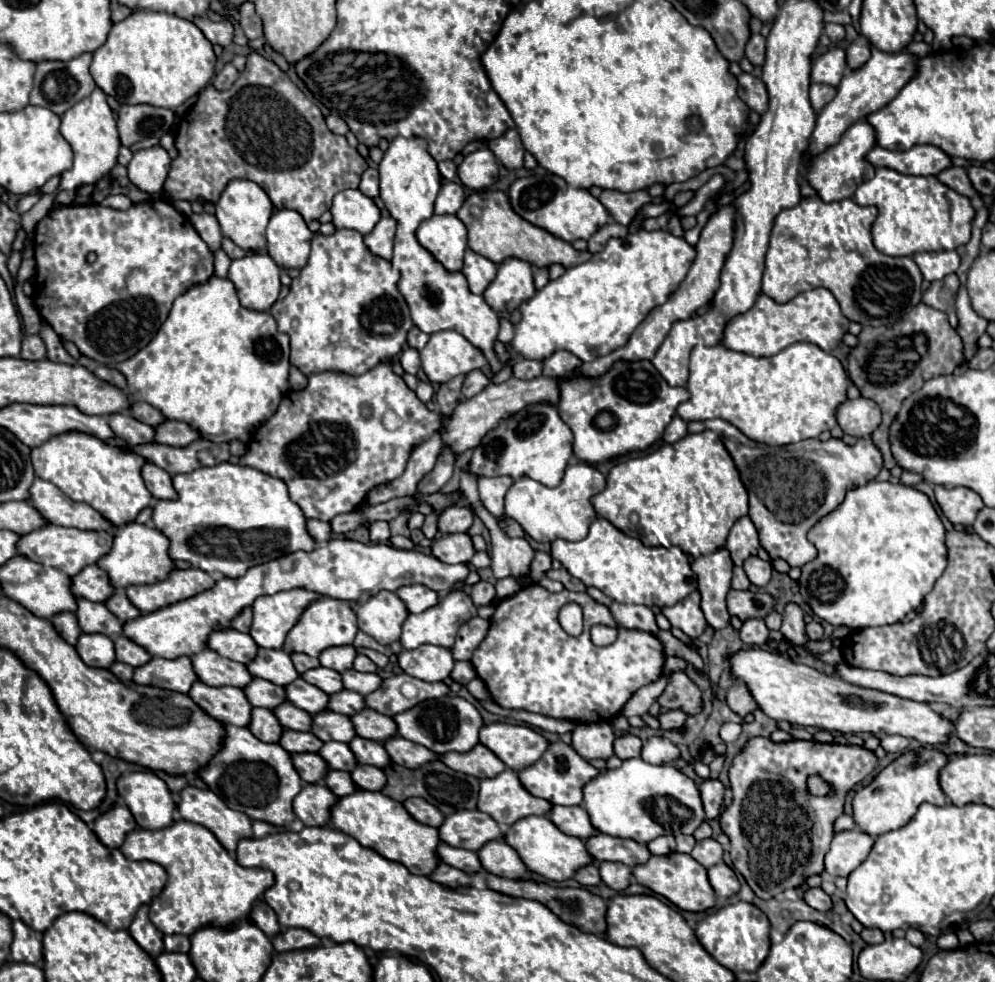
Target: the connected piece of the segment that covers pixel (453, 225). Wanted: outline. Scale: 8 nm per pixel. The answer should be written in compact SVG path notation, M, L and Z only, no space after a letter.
M433 215L419 225L415 237L449 273L461 271L467 229L455 215Z

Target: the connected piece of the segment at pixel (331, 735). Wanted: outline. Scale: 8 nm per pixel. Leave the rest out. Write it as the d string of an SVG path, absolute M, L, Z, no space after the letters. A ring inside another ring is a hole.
M323 711L313 715L313 735L317 735L321 741L341 741L349 743L357 733L349 717L333 713L333 711Z

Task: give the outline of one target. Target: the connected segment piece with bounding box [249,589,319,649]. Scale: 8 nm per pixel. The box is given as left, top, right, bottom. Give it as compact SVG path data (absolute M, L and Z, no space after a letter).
M289 589L259 597L253 603L253 625L249 635L259 647L279 649L289 629L317 599L319 595L307 589Z

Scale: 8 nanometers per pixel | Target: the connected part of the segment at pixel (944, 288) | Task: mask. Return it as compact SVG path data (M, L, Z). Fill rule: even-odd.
M951 273L941 281L933 281L931 287L923 293L923 303L939 311L947 311L947 307L955 303L957 287L959 287L959 277L955 273Z

